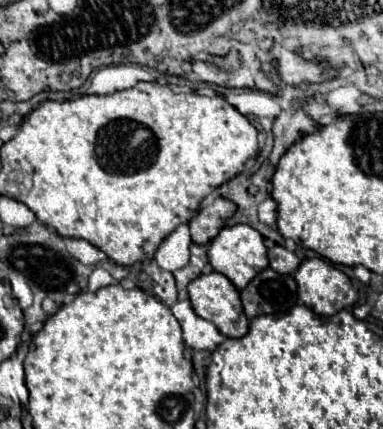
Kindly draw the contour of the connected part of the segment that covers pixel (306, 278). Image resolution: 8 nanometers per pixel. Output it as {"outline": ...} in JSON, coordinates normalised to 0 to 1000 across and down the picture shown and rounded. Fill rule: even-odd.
{"outline":[[[841,601],[794,606],[768,639],[783,699],[830,737],[867,737],[930,709],[914,648]]]}

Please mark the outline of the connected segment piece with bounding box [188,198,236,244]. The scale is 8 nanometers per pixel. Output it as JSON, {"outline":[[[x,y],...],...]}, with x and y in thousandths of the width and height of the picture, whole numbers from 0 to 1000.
{"outline":[[[564,462],[554,466],[554,476],[533,480],[496,517],[496,550],[507,569],[538,569],[548,564],[574,531],[585,527],[590,508],[606,503],[606,490],[616,490],[616,480],[606,480],[606,471],[595,471],[590,462]]]}

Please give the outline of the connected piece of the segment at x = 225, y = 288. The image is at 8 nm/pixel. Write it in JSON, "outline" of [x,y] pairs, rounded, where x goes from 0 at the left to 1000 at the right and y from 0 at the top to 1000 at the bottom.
{"outline":[[[548,634],[507,648],[491,662],[491,690],[512,737],[554,751],[585,783],[632,788],[648,774],[627,685],[590,643]]]}

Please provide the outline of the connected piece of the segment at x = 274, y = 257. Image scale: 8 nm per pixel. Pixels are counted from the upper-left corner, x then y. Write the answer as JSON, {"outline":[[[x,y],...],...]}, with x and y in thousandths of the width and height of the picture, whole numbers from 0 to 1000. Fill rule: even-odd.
{"outline":[[[710,573],[700,583],[700,606],[705,606],[705,625],[721,629],[726,639],[762,639],[783,615],[773,592],[747,583],[742,573]]]}

